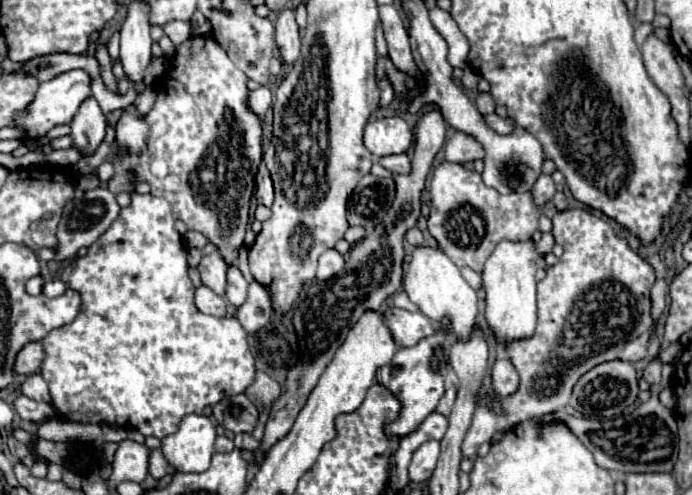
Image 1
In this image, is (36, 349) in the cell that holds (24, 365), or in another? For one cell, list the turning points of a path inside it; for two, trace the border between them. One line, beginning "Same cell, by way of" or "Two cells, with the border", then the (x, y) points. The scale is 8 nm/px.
Same cell, by way of (31, 356)

